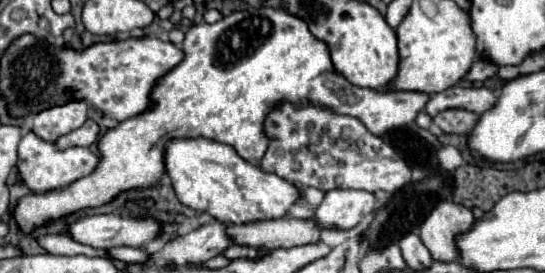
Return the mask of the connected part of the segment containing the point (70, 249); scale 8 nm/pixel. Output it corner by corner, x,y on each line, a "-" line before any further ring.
42,235
36,238
43,249
53,255
87,255
87,257
107,257
107,249
93,249
89,245
77,243
65,235

